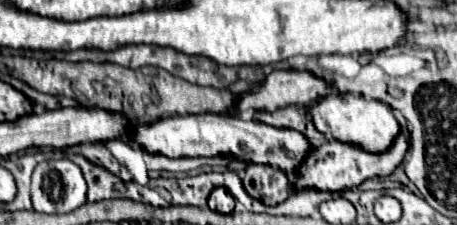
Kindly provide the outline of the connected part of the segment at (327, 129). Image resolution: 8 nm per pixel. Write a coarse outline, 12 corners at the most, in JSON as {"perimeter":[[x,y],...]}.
{"perimeter":[[332,94],[312,106],[316,128],[366,152],[400,134],[390,106]]}

